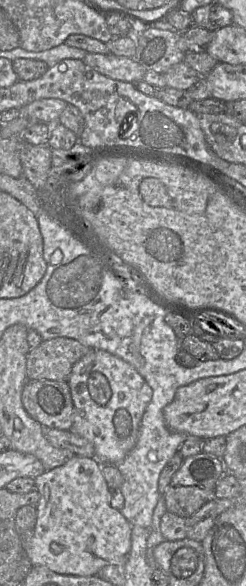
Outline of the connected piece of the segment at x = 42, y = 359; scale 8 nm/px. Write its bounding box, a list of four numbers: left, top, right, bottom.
[27,338,90,382]

